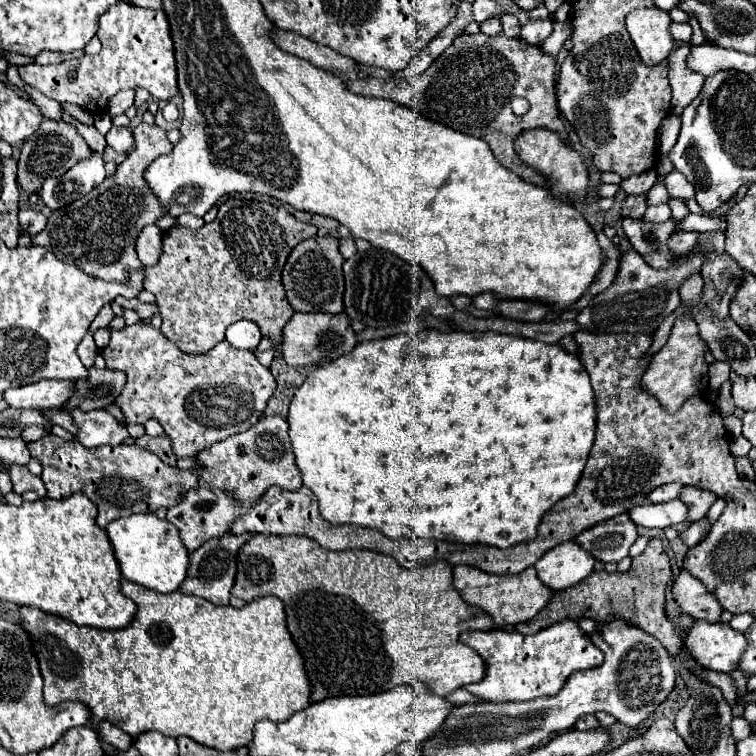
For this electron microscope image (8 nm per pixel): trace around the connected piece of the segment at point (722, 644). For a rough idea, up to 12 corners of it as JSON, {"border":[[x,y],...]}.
{"border":[[696,620],[684,644],[706,670],[734,672],[748,642]]}

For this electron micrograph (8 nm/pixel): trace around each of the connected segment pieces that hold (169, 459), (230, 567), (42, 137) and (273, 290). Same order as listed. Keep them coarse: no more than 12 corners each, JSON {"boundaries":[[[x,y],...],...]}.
{"boundaries":[[[166,434],[142,436],[136,440],[140,448],[150,450],[162,462],[176,466],[172,442]],[[252,534],[210,538],[178,590],[226,606]],[[44,118],[22,146],[18,184],[38,192],[90,156],[72,124]],[[230,196],[162,234],[144,268],[162,334],[188,354],[254,320],[280,344],[280,274],[316,226]]]}

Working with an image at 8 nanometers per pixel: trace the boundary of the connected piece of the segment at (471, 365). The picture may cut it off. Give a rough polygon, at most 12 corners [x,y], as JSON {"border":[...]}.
{"border":[[360,342],[296,390],[330,524],[508,548],[574,492],[576,354]]}

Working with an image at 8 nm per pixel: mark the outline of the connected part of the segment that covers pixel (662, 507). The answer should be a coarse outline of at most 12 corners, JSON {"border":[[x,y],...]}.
{"border":[[678,498],[634,506],[630,520],[644,528],[668,528],[686,520]]}

